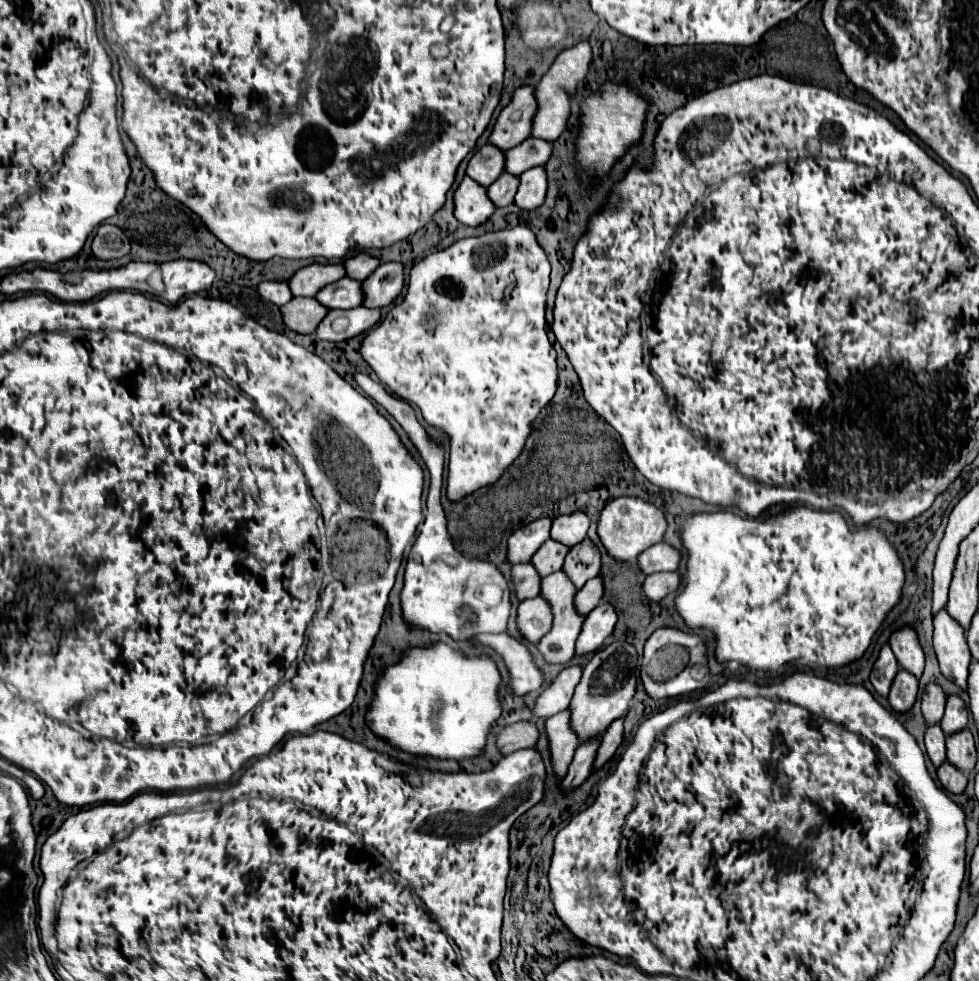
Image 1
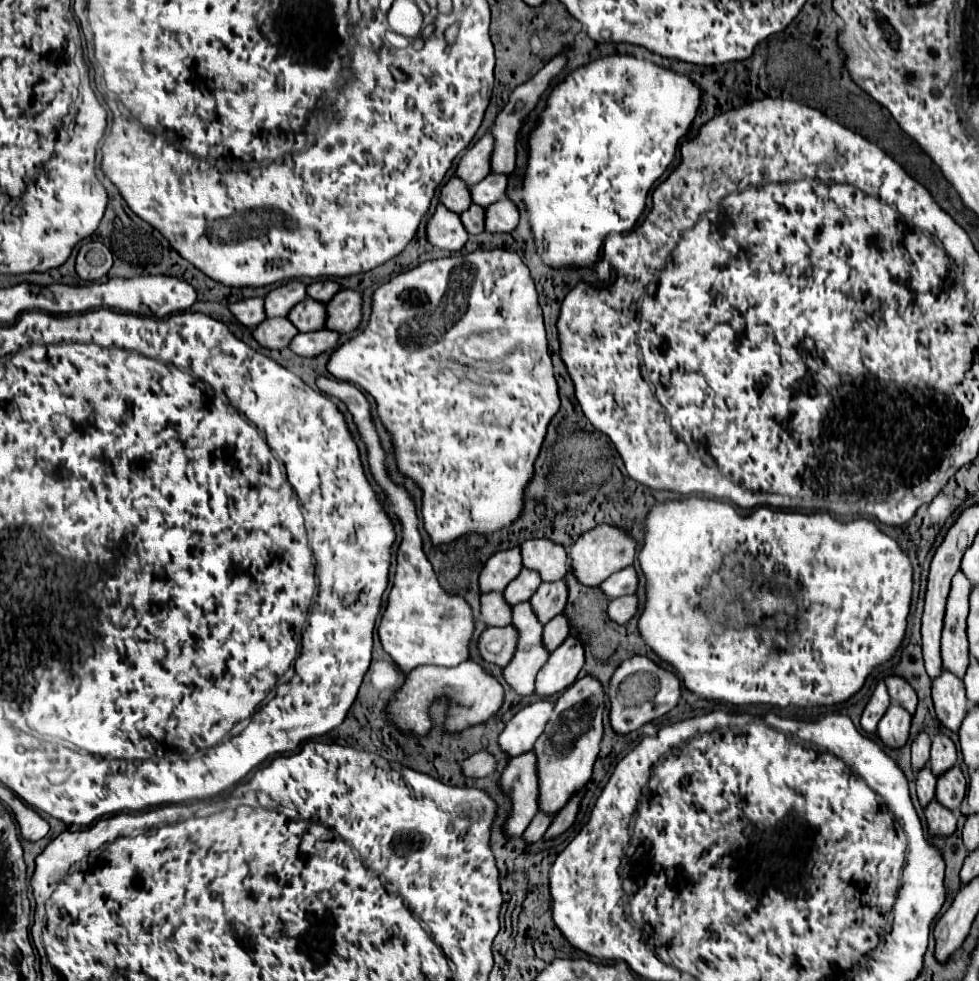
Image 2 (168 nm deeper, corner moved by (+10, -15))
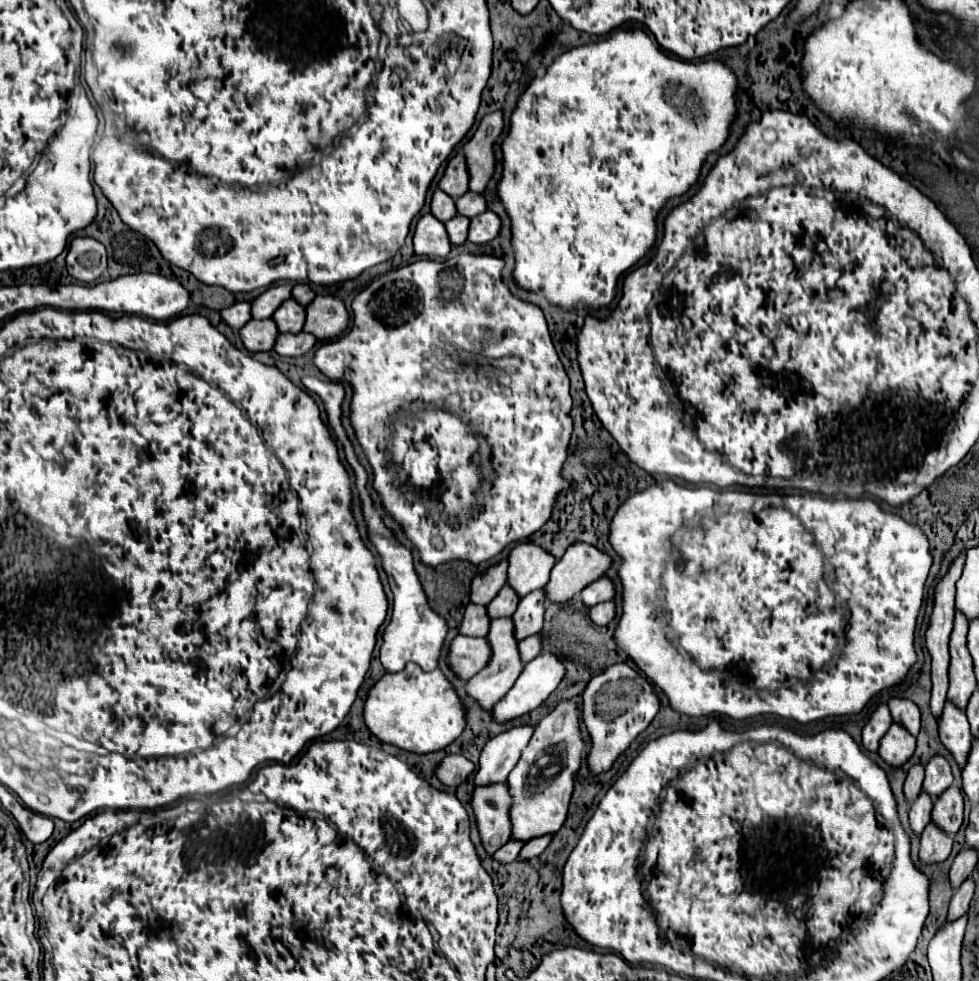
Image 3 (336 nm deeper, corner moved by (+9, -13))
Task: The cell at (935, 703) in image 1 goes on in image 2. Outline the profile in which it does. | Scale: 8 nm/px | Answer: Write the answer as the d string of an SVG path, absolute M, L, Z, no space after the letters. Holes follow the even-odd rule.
M921 731L913 739L913 745L911 745L911 761L913 761L915 769L921 769L921 767L927 765L929 749L931 749L931 739L929 739L929 735L925 731Z

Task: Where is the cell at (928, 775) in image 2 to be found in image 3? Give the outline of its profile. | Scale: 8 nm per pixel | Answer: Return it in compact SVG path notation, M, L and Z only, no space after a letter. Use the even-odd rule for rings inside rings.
M922 791L920 797L910 805L910 831L920 835L924 831L924 827L930 823L930 811L932 811L932 799Z

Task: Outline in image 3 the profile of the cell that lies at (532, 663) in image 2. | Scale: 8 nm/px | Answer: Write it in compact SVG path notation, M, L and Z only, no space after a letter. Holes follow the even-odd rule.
M510 617L494 619L490 623L490 633L486 635L486 639L492 645L490 647L490 651L492 651L490 661L480 673L476 673L476 677L466 681L466 693L468 693L468 697L472 697L480 705L480 709L490 711L492 705L496 701L500 701L508 693L508 689L514 685L514 681L518 679L518 673L522 673L524 663L520 661L520 655L518 655L518 643L514 639L514 625L512 625Z

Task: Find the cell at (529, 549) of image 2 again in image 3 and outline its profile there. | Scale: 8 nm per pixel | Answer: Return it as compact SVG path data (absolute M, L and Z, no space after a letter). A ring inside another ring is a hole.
M516 545L508 557L508 587L514 589L518 597L542 589L550 579L554 563L554 557L538 545Z

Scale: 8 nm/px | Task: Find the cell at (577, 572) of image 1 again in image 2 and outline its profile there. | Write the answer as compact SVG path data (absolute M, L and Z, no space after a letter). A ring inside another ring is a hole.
M559 579L553 583L541 583L541 587L531 597L533 611L537 611L537 617L541 619L541 623L547 623L555 615L563 613L567 605L567 595L569 595L569 587L565 579Z

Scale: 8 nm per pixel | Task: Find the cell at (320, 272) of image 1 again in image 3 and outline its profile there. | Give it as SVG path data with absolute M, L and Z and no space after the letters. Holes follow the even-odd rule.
M278 285L266 289L262 295L258 295L250 305L252 305L252 317L254 319L268 319L272 313L282 305L282 301L290 299L292 285Z

